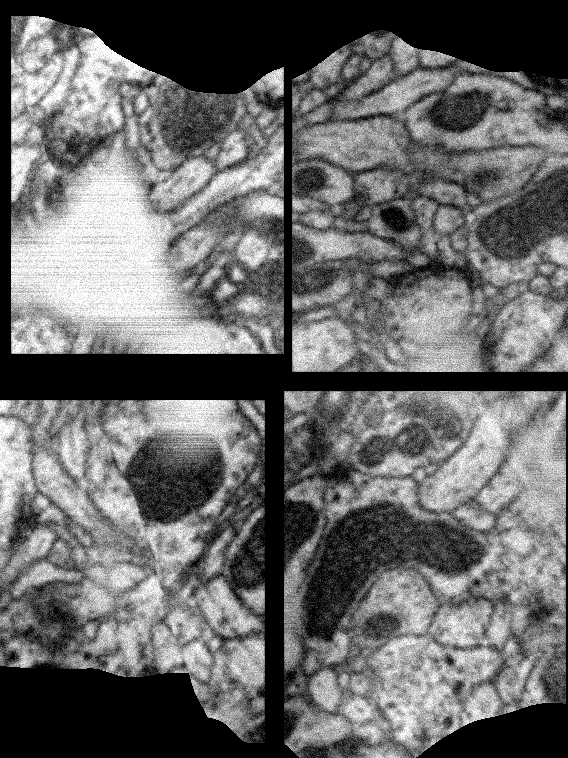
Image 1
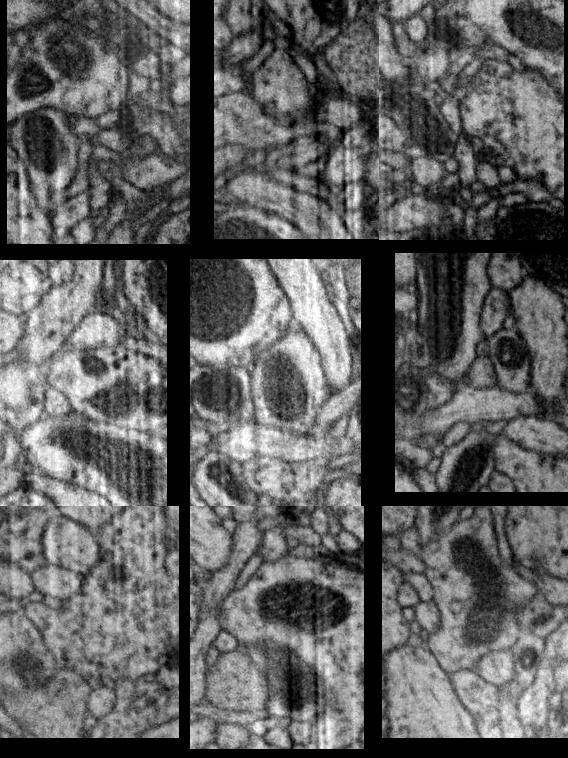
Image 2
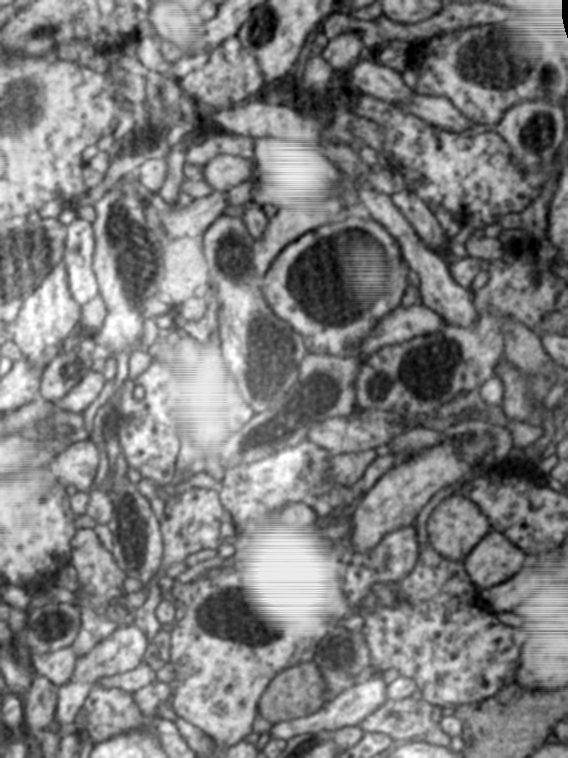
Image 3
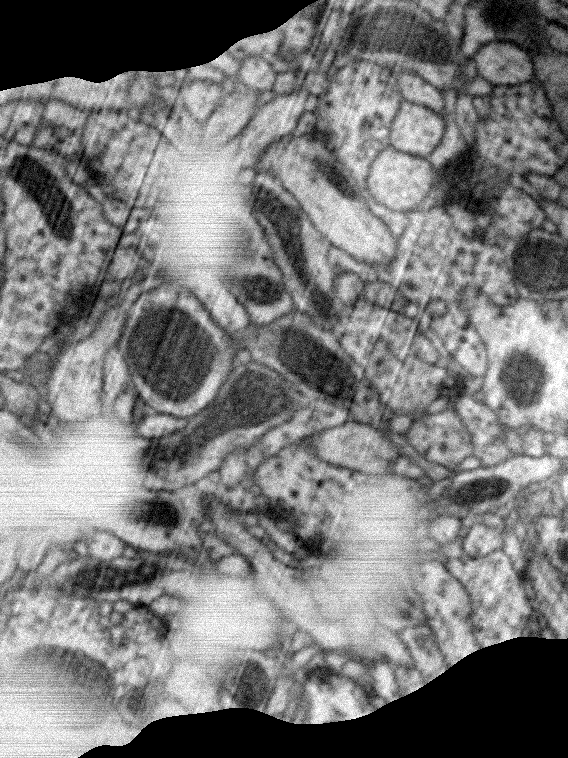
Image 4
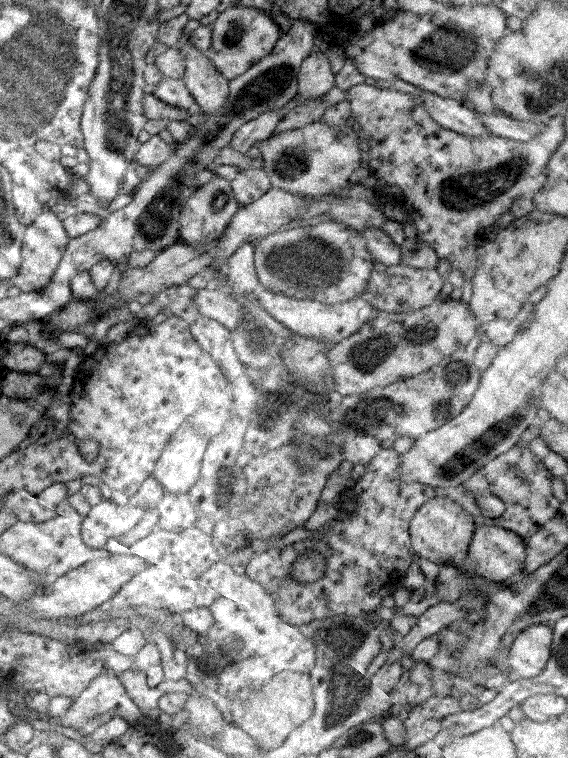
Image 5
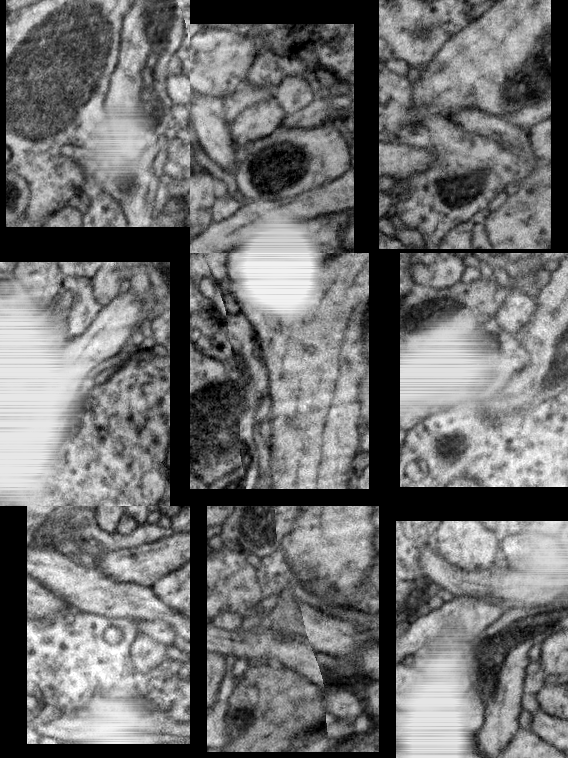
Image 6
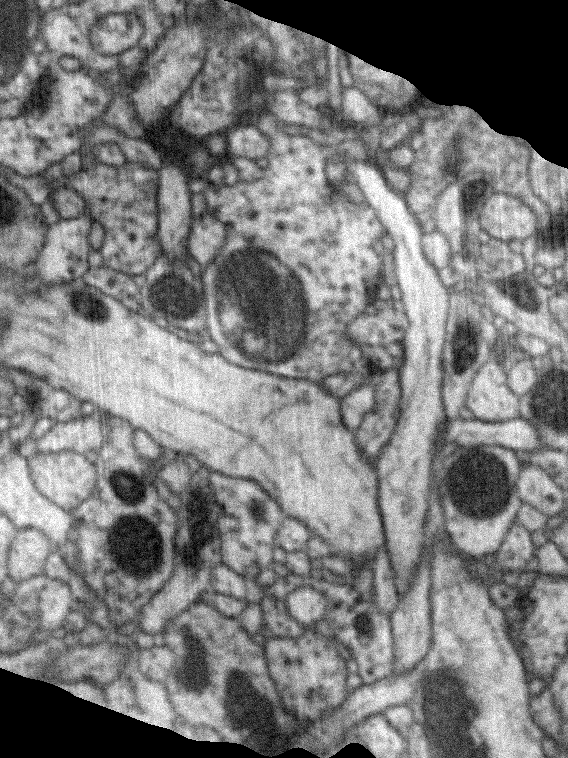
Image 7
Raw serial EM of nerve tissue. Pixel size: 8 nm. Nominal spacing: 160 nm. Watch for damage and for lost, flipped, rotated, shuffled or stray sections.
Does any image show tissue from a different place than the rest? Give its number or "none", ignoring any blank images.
none

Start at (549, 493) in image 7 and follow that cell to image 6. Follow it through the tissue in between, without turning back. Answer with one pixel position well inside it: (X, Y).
(258, 122)

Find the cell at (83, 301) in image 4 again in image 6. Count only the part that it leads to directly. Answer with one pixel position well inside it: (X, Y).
(470, 171)

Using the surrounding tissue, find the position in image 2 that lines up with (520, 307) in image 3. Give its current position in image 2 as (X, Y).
(24, 314)

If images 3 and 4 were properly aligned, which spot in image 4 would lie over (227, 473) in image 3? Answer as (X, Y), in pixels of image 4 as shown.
(388, 415)

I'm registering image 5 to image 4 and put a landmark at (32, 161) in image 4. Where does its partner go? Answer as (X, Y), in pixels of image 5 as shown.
(536, 168)

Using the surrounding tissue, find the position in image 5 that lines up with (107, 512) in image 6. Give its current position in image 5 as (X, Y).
(63, 498)

